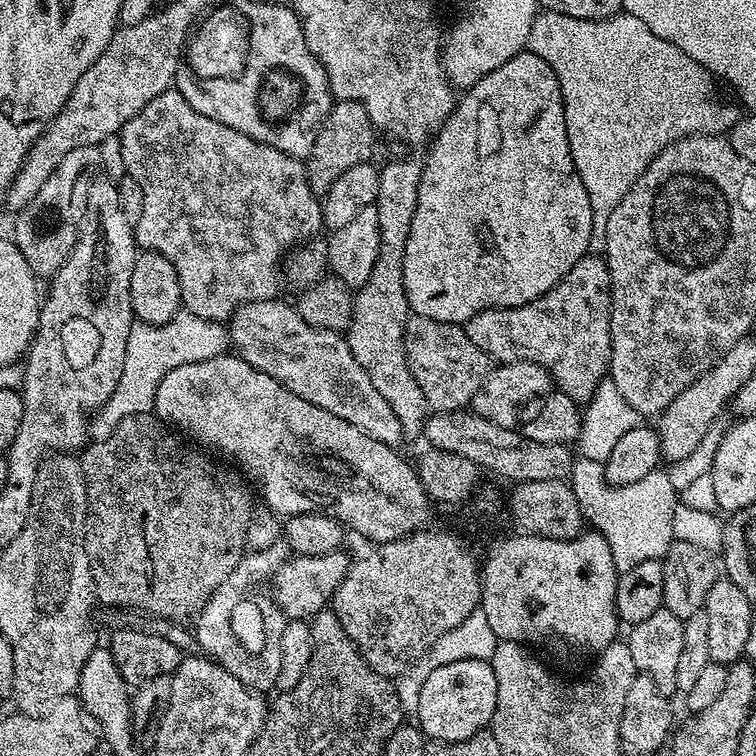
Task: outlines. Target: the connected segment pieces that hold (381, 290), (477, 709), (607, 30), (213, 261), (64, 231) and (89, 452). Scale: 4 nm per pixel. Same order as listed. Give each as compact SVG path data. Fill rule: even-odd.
M392 160L380 168L378 198L374 205L378 214L378 258L374 270L361 288L355 289L352 298L352 321L346 329L350 354L358 358L358 366L370 374L374 390L386 398L390 410L400 423L405 437L419 437L424 421L430 415L426 394L414 382L404 349L404 327L410 315L402 266L406 258L406 238L410 238L410 222L414 222L414 206L418 206L418 182L422 178L423 163L417 160Z
M459 660L450 666L438 666L422 682L422 695L418 697L415 723L428 740L458 742L485 731L492 723L492 715L498 702L498 682L494 682L494 670L487 660Z
M537 11L534 26L530 26L527 51L538 54L554 70L558 86L564 99L566 134L578 170L582 186L590 198L592 229L589 249L600 254L606 242L606 222L614 211L614 206L638 182L638 178L650 166L650 162L666 146L670 146L683 136L697 134L724 134L731 130L738 119L730 105L720 105L712 73L707 72L690 54L682 54L674 42L658 38L646 22L627 14L608 16L604 20L583 20L570 18L566 14Z
M178 91L163 92L158 94L158 98L146 102L146 106L142 106L142 110L138 110L138 114L134 114L134 118L130 118L130 122L126 122L120 129L119 140L120 160L124 163L123 171L135 178L142 190L142 218L139 218L134 227L137 245L149 252L162 254L172 263L180 283L181 305L188 312L198 314L198 318L227 322L242 305L252 300L273 299L279 293L276 291L280 288L280 272L286 253L293 246L303 245L313 239L319 233L316 231L324 228L320 209L321 197L316 196L314 190L310 190L308 170L301 157L282 154L282 150L274 146L258 142L238 130L230 130L230 126L222 126L222 122L214 122L214 118L206 118L206 114L198 114L198 110L194 110L194 106L190 106L190 102L186 102L186 98L182 98L182 94Z
M97 145L80 146L70 150L41 190L23 210L15 215L12 239L22 256L29 263L30 270L37 277L51 278L56 275L61 264L72 252L74 242L80 229L80 222L85 216L89 182L97 173L102 160L102 151Z
M139 412L122 418L110 438L92 440L79 457L88 499L84 545L101 605L137 608L161 620L191 621L246 554L246 526L250 526L254 507L249 485L235 471L227 472L203 456L208 454L199 447L183 444L179 438L152 412Z

